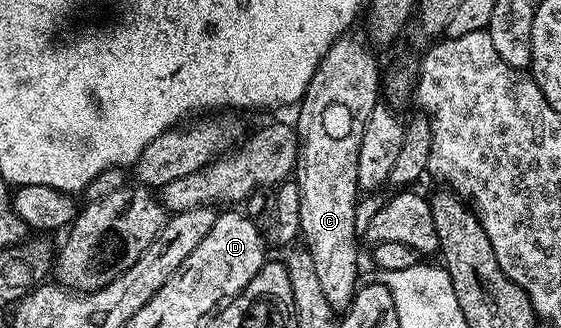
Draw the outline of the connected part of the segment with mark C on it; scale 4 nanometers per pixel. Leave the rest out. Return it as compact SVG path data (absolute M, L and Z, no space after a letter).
M344 35L334 41L329 51L321 59L313 79L307 84L307 92L298 106L299 109L299 149L297 145L297 184L301 195L301 219L299 230L307 236L305 247L317 263L317 280L325 290L325 299L337 311L347 311L355 300L355 294L361 284L359 278L359 237L361 241L360 219L355 204L360 196L357 179L357 155L361 151L361 135L369 115L381 101L381 69L375 66L371 53L363 45L350 41Z

